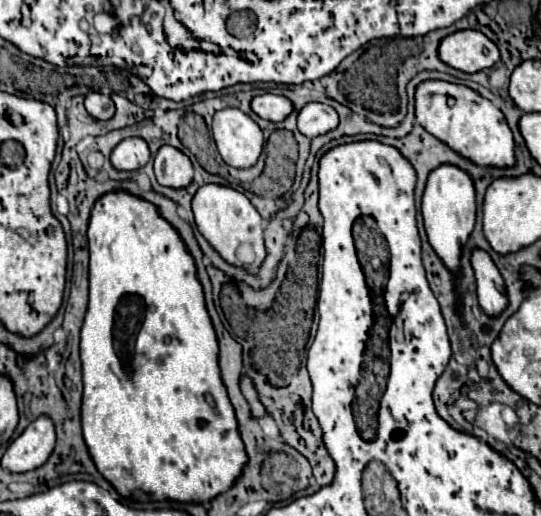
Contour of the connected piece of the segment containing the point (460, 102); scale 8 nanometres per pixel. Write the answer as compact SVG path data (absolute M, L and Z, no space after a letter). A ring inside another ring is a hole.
M425 80L415 88L415 118L417 122L431 132L435 138L465 154L465 158L473 158L479 166L513 166L515 164L515 142L511 128L507 126L503 112L479 96L475 90L445 82L445 80Z

